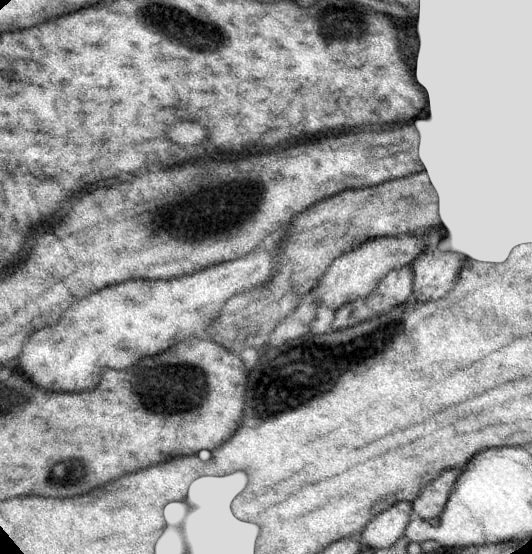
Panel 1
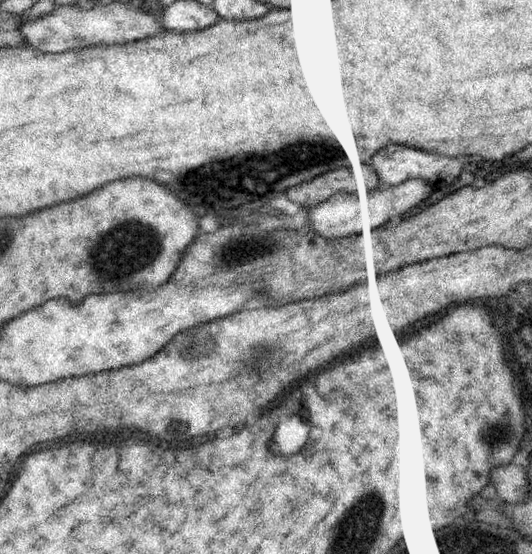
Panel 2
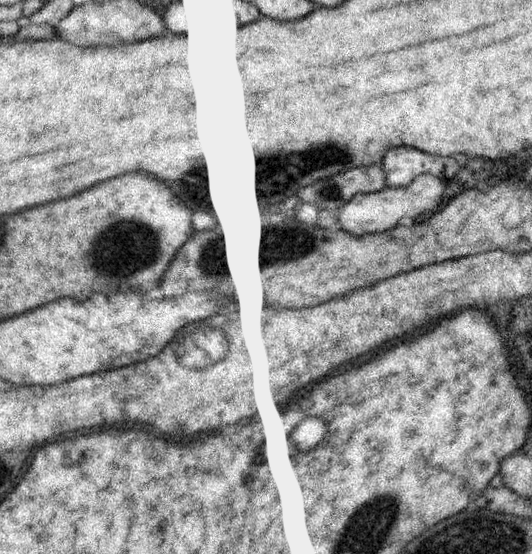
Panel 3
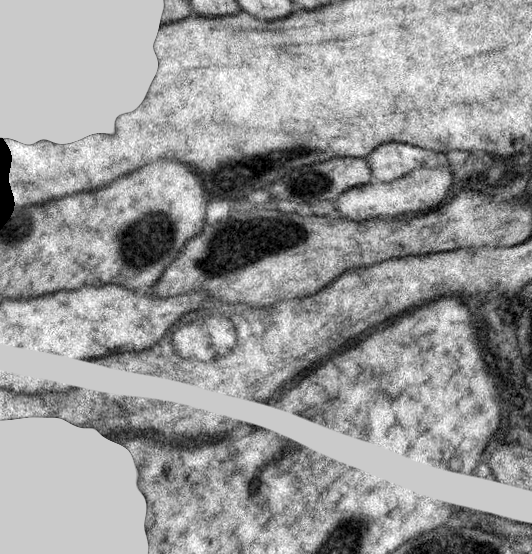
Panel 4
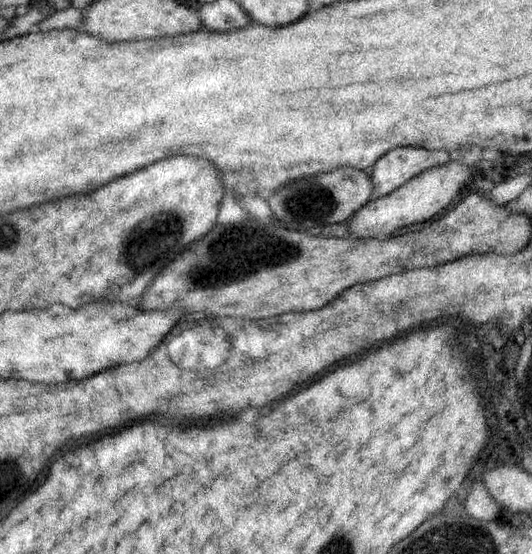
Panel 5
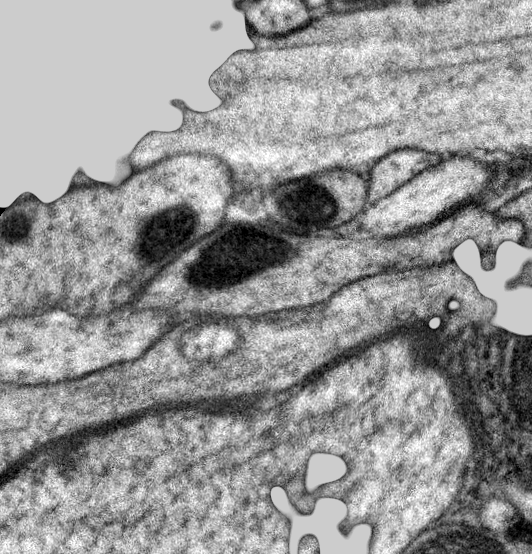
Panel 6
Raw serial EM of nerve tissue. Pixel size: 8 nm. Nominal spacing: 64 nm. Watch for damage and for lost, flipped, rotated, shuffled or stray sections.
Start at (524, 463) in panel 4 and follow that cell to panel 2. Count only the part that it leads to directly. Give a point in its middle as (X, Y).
(510, 482)

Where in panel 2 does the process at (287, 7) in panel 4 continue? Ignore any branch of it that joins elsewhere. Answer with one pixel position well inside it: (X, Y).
(228, 3)

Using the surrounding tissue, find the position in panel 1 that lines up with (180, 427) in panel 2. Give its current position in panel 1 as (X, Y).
(101, 206)

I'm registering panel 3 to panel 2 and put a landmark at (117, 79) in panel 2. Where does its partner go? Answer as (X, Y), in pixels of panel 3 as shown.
(121, 76)

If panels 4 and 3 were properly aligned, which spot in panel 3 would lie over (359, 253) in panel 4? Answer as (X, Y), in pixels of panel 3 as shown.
(368, 266)

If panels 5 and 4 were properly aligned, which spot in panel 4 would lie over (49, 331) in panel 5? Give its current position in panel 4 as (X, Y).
(48, 318)

